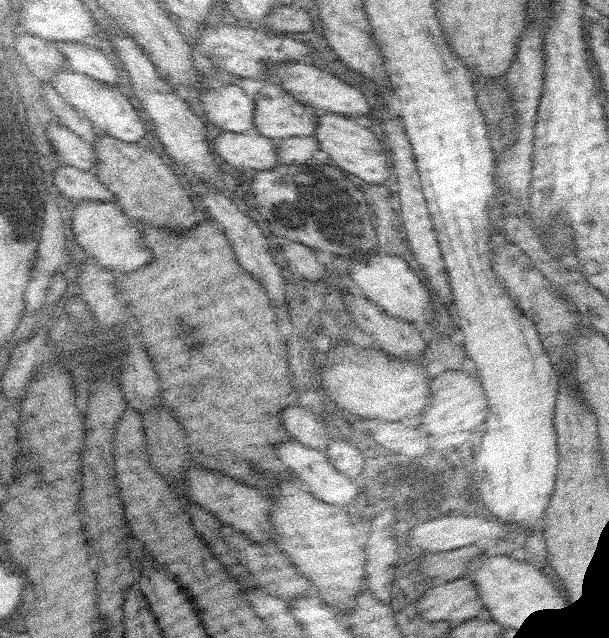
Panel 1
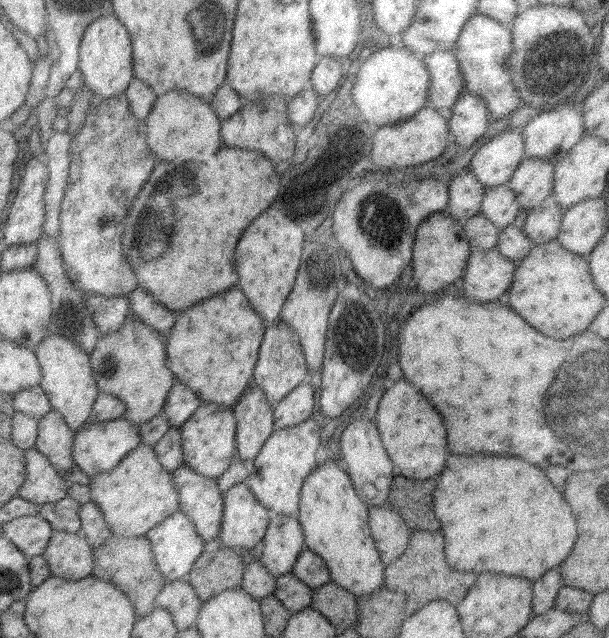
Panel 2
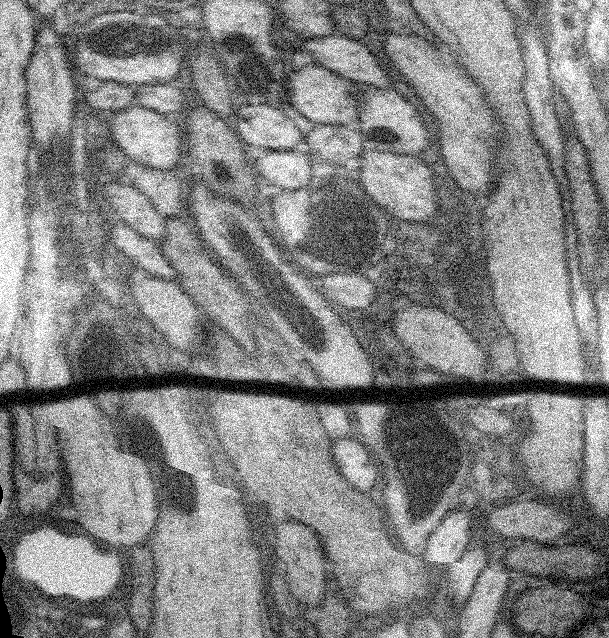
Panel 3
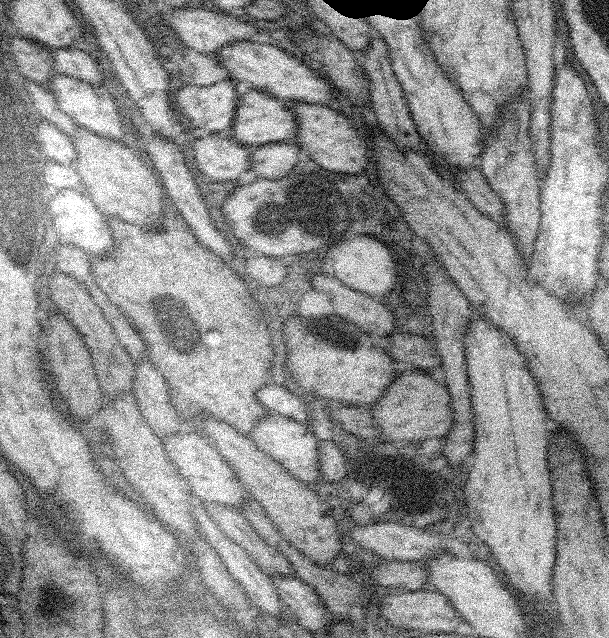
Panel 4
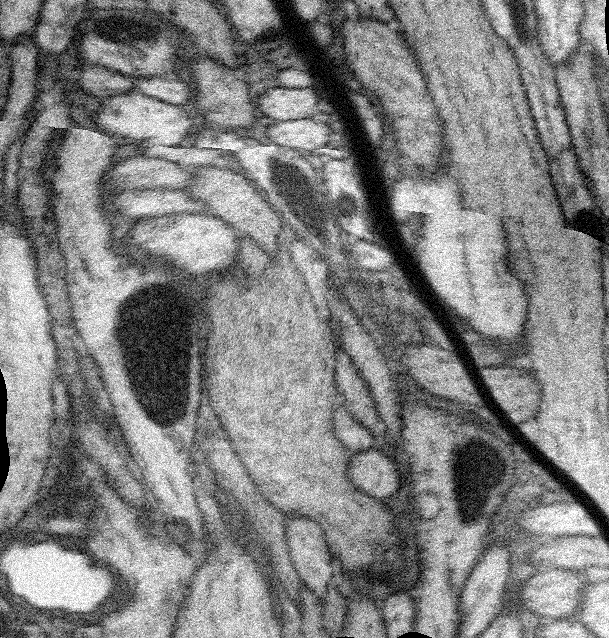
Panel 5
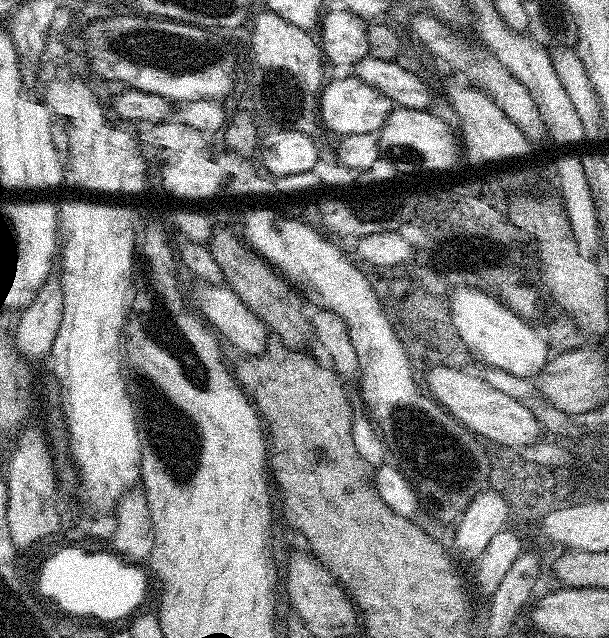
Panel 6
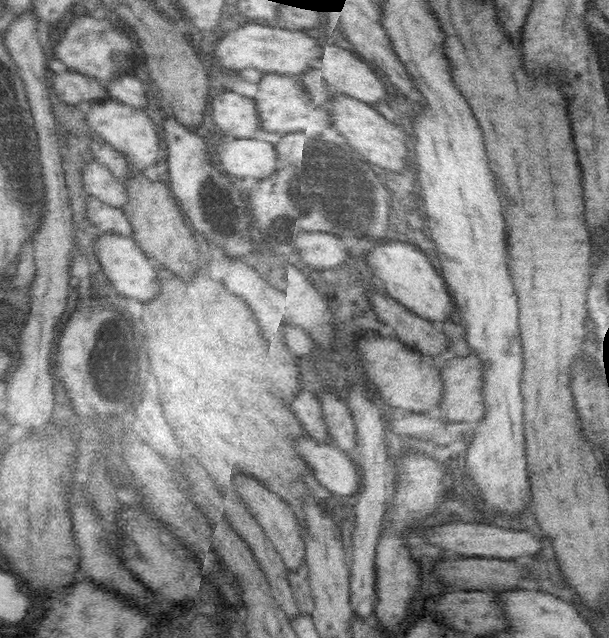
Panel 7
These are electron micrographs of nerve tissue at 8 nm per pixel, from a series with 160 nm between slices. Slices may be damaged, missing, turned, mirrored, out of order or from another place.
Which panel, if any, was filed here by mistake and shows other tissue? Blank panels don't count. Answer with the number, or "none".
2

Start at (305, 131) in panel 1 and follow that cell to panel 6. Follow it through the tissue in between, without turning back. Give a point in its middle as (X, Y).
(348, 106)

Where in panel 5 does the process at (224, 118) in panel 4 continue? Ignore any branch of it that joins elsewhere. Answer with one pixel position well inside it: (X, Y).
(283, 105)

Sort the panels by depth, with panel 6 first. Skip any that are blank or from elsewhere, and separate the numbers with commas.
6, 3, 5, 7, 1, 4

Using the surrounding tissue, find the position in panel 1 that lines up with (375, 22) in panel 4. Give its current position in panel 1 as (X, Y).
(373, 27)

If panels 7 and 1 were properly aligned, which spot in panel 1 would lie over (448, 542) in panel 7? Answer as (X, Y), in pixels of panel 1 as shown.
(463, 534)

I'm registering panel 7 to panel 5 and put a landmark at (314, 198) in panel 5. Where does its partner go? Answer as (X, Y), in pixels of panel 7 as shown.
(256, 231)

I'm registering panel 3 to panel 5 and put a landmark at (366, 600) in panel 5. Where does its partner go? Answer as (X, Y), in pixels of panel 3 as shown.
(357, 594)

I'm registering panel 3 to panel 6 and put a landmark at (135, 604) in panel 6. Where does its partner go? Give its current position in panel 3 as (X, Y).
(134, 597)

